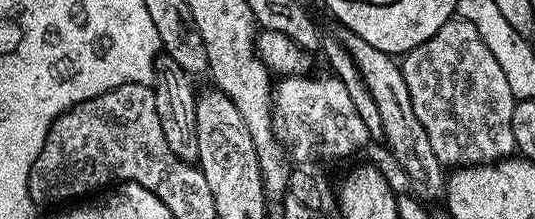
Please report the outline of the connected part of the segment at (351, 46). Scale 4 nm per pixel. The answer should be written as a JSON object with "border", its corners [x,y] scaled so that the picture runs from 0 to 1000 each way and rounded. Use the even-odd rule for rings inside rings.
{"border":[[[641,123],[628,132],[626,160],[639,210],[656,247],[664,297],[684,374],[701,470],[708,484],[710,534],[716,548],[718,662],[727,667],[727,694],[735,731],[757,781],[764,840],[774,881],[789,918],[817,922],[832,890],[832,826],[836,817],[834,772],[813,721],[813,685],[806,685],[806,630],[798,630],[798,594],[791,594],[791,557],[776,525],[768,489],[768,429],[761,429],[761,374],[750,333],[748,288],[729,242],[716,228],[701,228],[701,210],[679,192],[671,155]]]}

